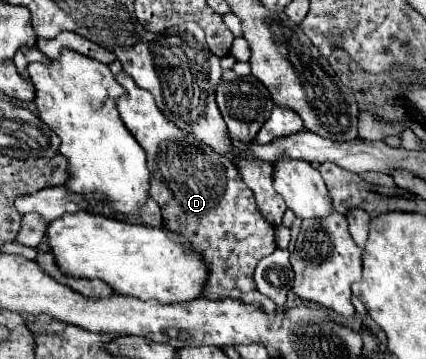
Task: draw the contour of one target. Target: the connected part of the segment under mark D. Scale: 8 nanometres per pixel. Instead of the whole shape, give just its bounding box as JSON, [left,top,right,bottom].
[115,71,277,313]

